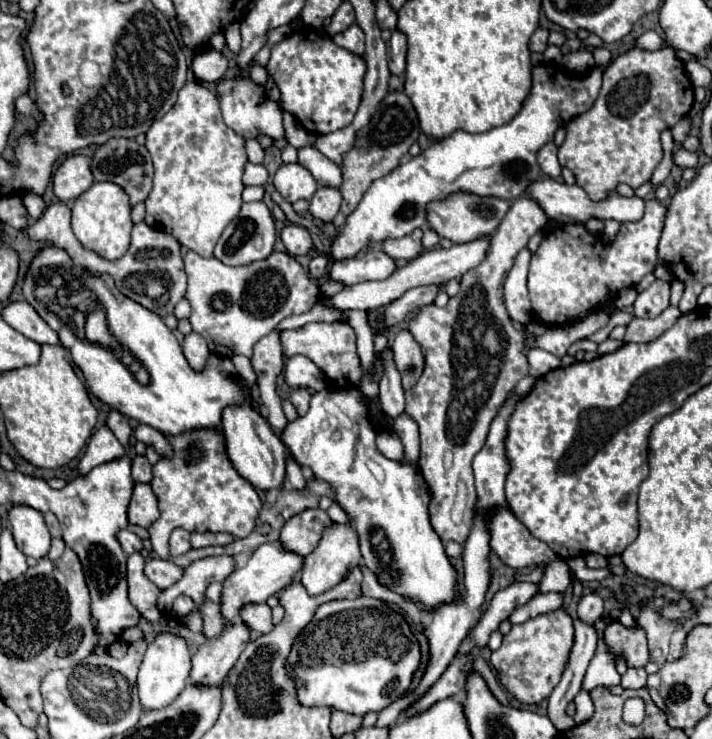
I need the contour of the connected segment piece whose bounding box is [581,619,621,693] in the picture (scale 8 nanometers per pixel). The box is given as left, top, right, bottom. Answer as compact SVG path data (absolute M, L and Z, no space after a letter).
M599 619L595 623L597 631L599 631L599 647L597 647L597 653L595 657L591 659L587 671L585 671L585 677L583 677L583 685L581 689L583 691L591 691L595 687L615 687L619 685L619 673L615 671L615 659L613 655L609 655L605 643L603 643L603 629L605 629L605 623Z

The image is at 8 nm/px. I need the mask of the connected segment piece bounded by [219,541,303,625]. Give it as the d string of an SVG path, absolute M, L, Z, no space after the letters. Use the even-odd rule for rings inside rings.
M277 541L275 543L265 543L255 549L251 559L247 561L245 567L235 569L225 581L223 581L223 591L219 599L219 611L221 617L227 625L237 621L241 617L241 609L249 603L265 603L267 597L279 593L283 587L287 587L293 581L293 575L299 571L303 565L303 557L285 551Z

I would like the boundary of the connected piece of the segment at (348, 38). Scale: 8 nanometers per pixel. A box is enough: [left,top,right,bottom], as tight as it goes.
[333,25,365,55]

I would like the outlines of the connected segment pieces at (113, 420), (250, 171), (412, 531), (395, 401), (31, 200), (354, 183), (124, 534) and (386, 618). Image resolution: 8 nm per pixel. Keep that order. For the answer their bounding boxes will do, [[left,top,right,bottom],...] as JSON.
[[107,409,131,447],[243,163,269,185],[281,387,457,611],[379,349,405,415],[22,191,45,219],[341,91,421,217],[117,529,143,555],[287,597,419,715]]

